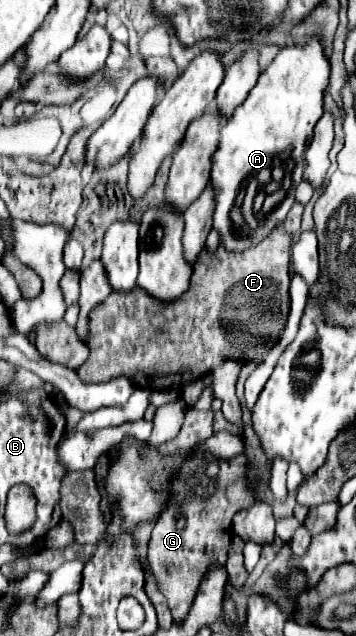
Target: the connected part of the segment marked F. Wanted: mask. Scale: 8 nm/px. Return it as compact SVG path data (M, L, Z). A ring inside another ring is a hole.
M272 232L268 238L264 238L258 246L254 248L248 248L244 252L226 252L222 246L218 248L216 254L208 254L206 250L198 256L198 262L194 266L194 272L192 272L192 280L190 280L190 288L188 292L178 300L178 302L172 302L172 304L160 304L158 300L150 298L144 290L140 288L134 288L130 294L124 294L124 292L112 292L104 302L100 302L90 314L88 314L88 342L86 346L90 348L90 358L84 362L84 366L78 368L78 376L80 380L84 380L84 384L98 384L98 382L104 382L104 380L110 380L110 378L118 378L118 376L128 376L134 380L136 386L140 388L154 388L154 390L174 390L180 386L186 386L198 378L204 378L206 374L210 374L210 370L218 368L224 360L232 358L232 360L242 360L244 364L248 364L248 350L254 350L254 348L270 348L274 346L280 336L282 336L282 330L288 322L288 312L290 312L290 236L288 232Z

